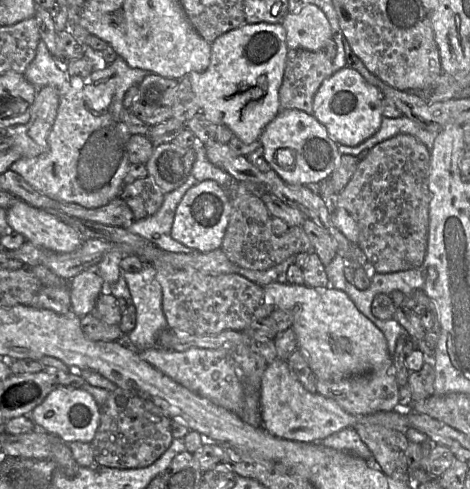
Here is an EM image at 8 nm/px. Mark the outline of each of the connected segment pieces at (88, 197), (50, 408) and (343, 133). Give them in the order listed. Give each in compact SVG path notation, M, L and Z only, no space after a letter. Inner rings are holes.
M43 41L39 42L35 58L24 75L36 89L44 86L55 87L59 95L59 106L48 135L48 150L36 157L20 157L10 166L10 170L22 176L34 189L51 199L75 203L88 209L99 208L119 197L130 165L128 145L131 133L124 122L124 111L130 111L123 106L125 93L131 86L138 86L151 72L132 68L118 56L110 66L102 70L95 69L86 78L80 78L70 76L63 62L66 61L57 59L49 52Z
M83 389L55 390L28 415L36 429L55 435L65 443L91 443L101 422L101 407L94 397Z
M344 67L323 81L313 99L313 116L327 129L330 137L346 146L357 146L377 133L383 119L382 92L365 81L354 69Z

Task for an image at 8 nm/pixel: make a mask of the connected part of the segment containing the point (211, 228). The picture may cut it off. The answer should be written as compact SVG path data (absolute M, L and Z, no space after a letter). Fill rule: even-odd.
M212 180L198 182L191 187L179 203L171 229L171 237L200 253L221 248L231 215L231 200L227 190Z

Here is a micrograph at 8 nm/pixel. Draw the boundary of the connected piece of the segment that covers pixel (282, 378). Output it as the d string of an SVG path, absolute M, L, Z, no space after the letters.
M275 359L265 369L261 384L262 428L271 435L296 442L322 440L345 428L353 428L357 417L346 413L334 400L308 392L289 368L287 361Z

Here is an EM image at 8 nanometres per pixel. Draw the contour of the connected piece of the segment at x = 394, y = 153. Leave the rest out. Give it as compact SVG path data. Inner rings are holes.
M398 134L371 148L359 161L347 186L336 196L335 207L345 209L356 221L358 245L376 272L393 273L420 268L424 262L429 228L430 157L430 151L419 139L409 134Z

